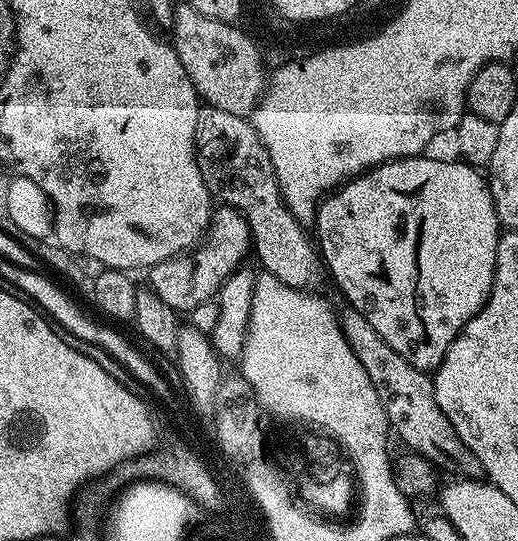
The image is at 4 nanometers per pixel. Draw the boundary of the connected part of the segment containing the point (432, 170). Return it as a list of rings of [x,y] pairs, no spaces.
[[[427,156],[402,157],[400,161],[386,161],[384,165],[376,165],[375,168],[360,173],[358,177],[352,177],[344,185],[328,193],[319,202],[319,209],[315,212],[313,233],[317,238],[317,249],[323,258],[330,280],[332,282],[335,280],[339,284],[340,291],[347,296],[346,304],[361,315],[365,315],[373,331],[377,331],[377,335],[381,335],[381,339],[389,343],[389,347],[393,347],[397,355],[405,355],[405,359],[409,359],[413,367],[434,371],[445,359],[456,335],[483,310],[483,304],[491,294],[491,284],[495,282],[495,256],[501,236],[501,226],[497,219],[497,211],[493,207],[493,195],[488,178],[484,174],[482,177],[479,174],[482,172],[476,166],[469,165],[462,159],[438,161],[435,157]]]

